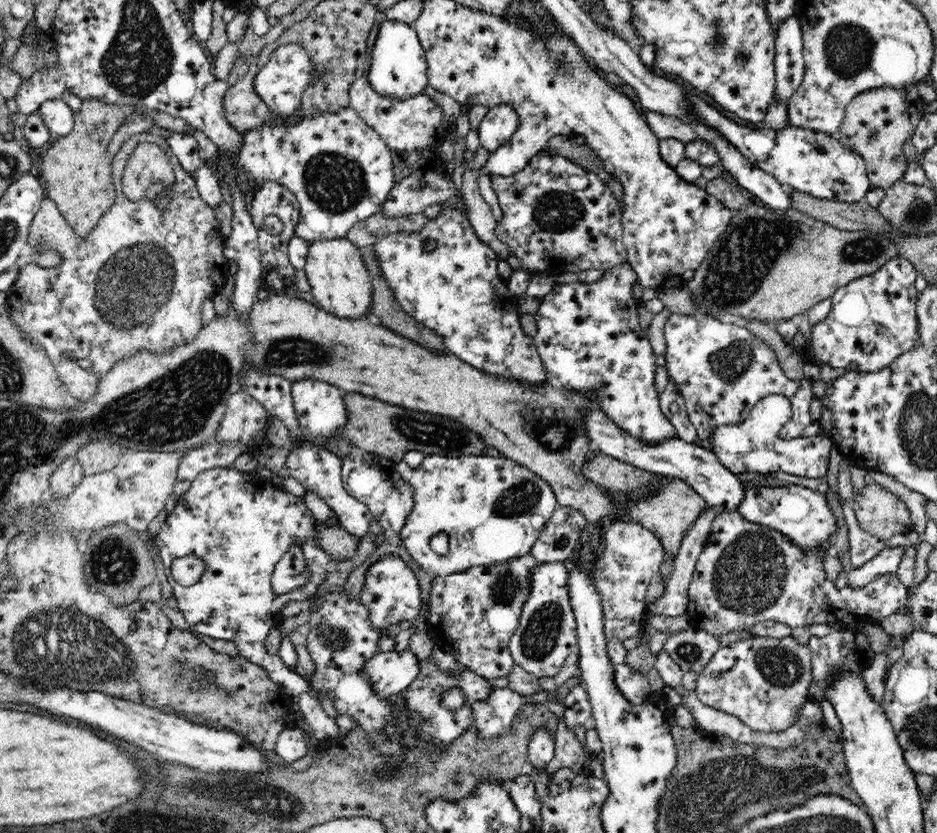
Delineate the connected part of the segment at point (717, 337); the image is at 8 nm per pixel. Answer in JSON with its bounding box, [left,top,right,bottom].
[664,312,814,440]

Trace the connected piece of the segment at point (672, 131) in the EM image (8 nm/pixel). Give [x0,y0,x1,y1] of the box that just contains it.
[642,110,699,144]

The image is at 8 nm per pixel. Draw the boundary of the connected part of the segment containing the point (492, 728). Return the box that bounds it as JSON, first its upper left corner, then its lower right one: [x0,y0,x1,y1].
[470,687,524,738]

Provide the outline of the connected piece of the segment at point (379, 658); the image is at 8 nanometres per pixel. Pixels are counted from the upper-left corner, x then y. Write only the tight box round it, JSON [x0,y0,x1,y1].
[361,649,419,698]

